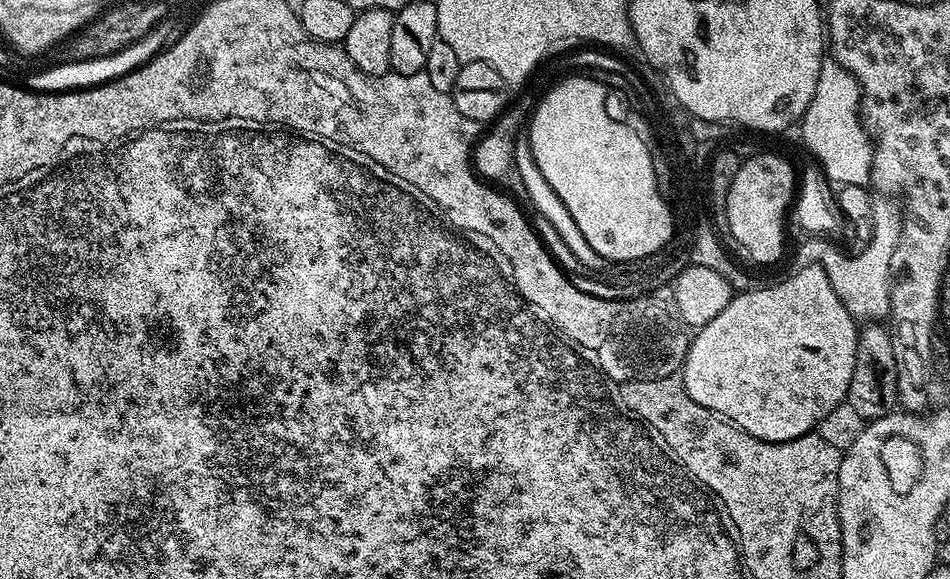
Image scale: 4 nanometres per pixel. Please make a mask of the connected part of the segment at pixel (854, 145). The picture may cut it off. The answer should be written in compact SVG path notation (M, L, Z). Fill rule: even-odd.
M825 58L822 62L814 98L810 98L810 106L806 106L799 128L805 146L812 151L811 159L823 169L833 185L867 185L871 181L873 142L860 118L860 87L837 60Z

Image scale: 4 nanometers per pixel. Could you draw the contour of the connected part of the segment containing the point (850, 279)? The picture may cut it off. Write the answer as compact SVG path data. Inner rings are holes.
M877 199L872 209L874 210L874 234L868 247L857 251L853 260L832 260L827 261L826 264L830 286L834 286L838 298L843 300L850 315L860 322L880 322L889 315L890 296L886 291L886 284L884 288L883 280L888 276L896 243L900 241L902 223L902 208L895 199Z

